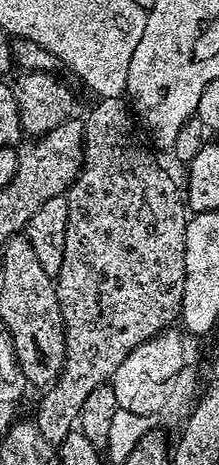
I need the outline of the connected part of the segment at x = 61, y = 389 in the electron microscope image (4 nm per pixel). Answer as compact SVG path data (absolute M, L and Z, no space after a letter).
M104 97L97 100L96 105L84 119L84 165L80 169L75 183L71 185L67 196L67 225L65 254L62 259L62 268L56 278L56 294L62 311L62 323L64 324L64 342L66 343L66 355L64 366L60 376L43 390L44 398L36 409L34 424L45 446L59 447L62 439L70 435L77 428L78 418L82 411L82 403L86 403L86 395L94 391L94 387L111 382L122 361L136 347L146 343L150 338L158 336L169 328L179 318L182 307L182 293L185 290L185 231L190 217L187 202L175 179L166 171L165 167L156 159L157 154L151 146L142 141L135 114L132 112L129 102L124 97Z

